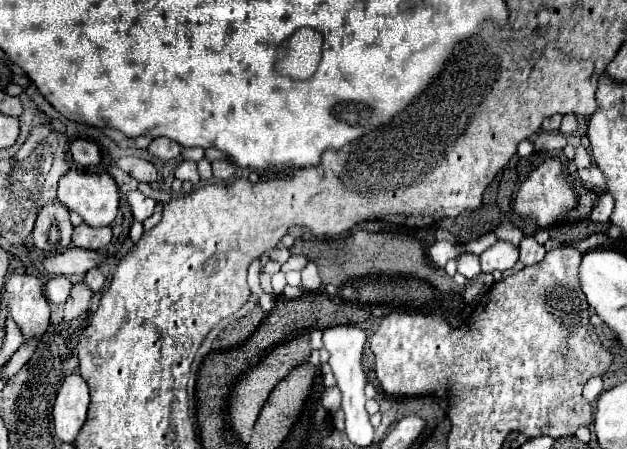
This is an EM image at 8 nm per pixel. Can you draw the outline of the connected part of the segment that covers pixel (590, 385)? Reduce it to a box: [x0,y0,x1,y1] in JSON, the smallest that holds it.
[584,378,602,400]

